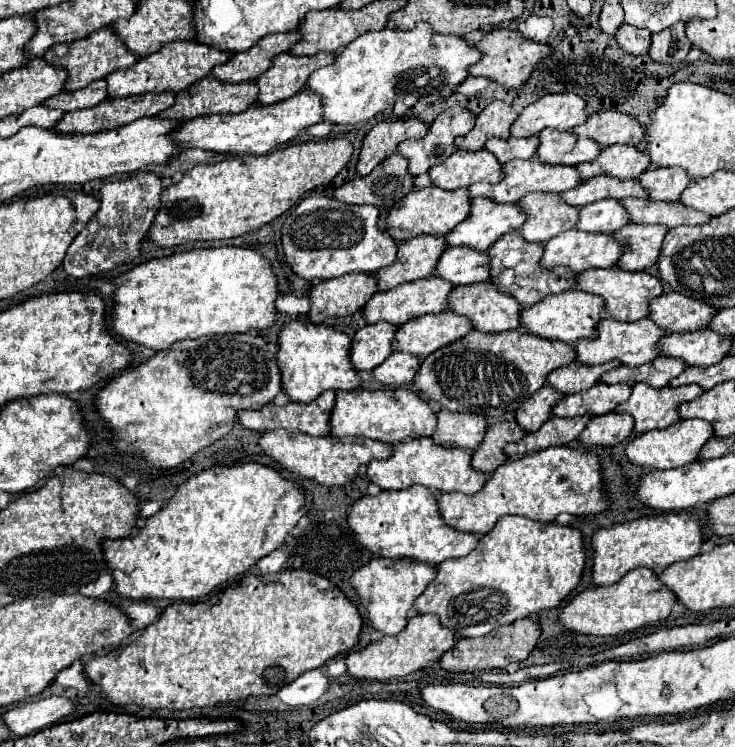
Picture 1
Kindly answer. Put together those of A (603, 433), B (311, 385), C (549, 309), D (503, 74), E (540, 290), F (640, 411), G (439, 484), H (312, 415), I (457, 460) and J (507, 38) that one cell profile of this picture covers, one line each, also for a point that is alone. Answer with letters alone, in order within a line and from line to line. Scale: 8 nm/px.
A
B
C
D J
E
F
G I
H

